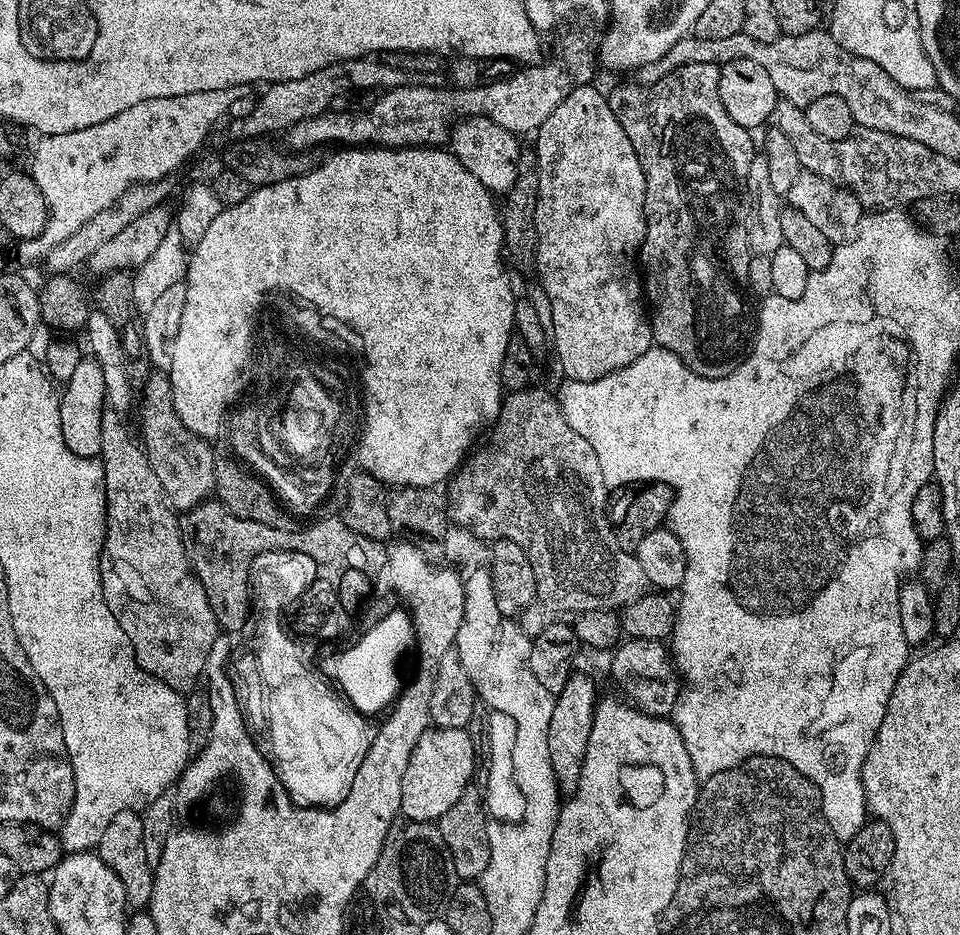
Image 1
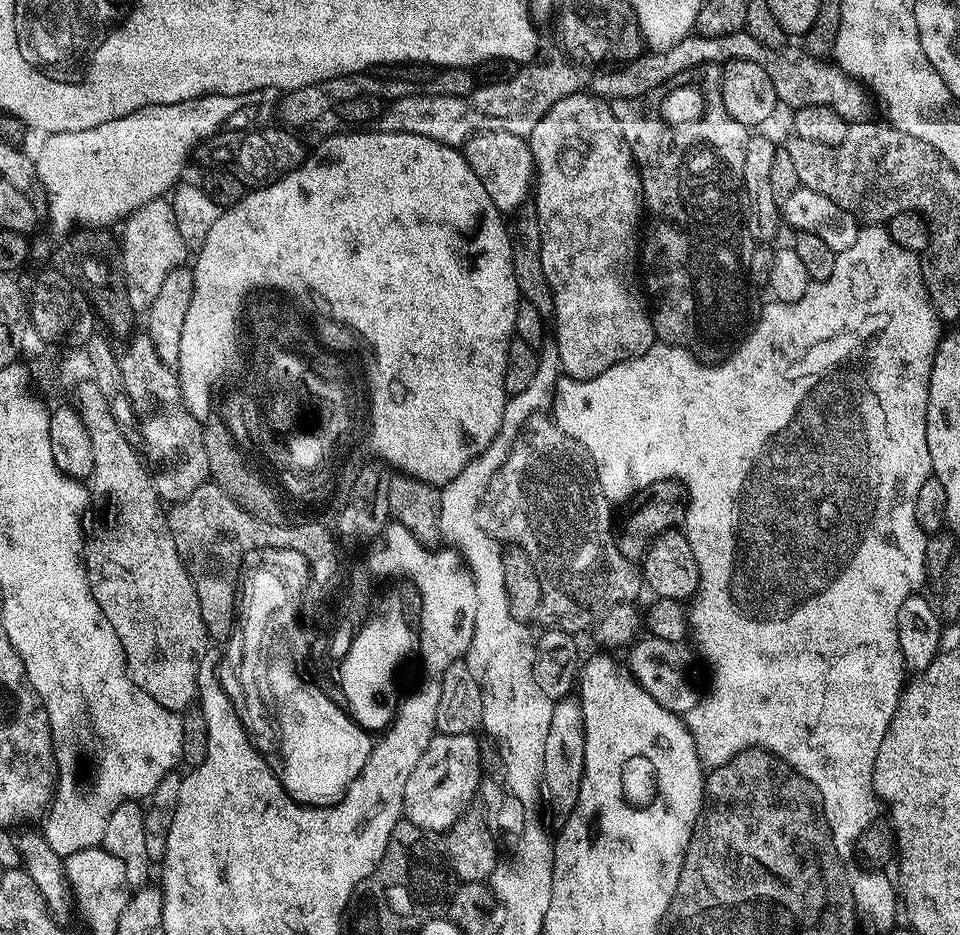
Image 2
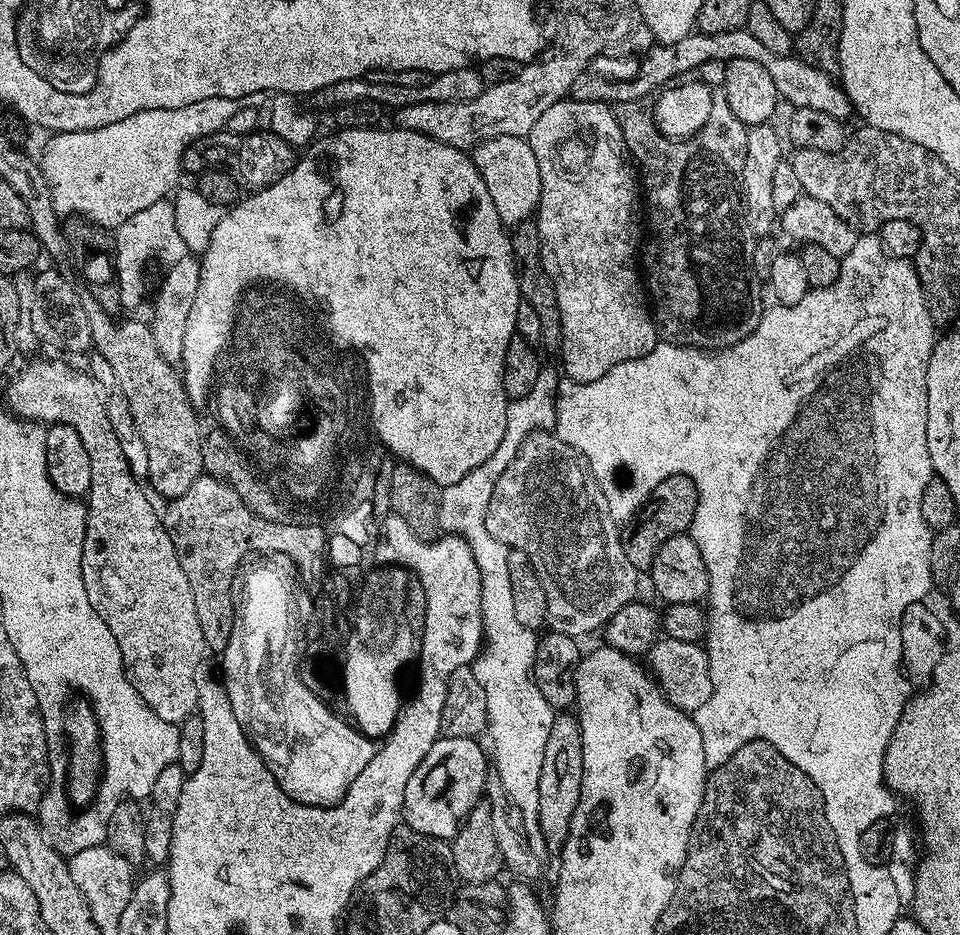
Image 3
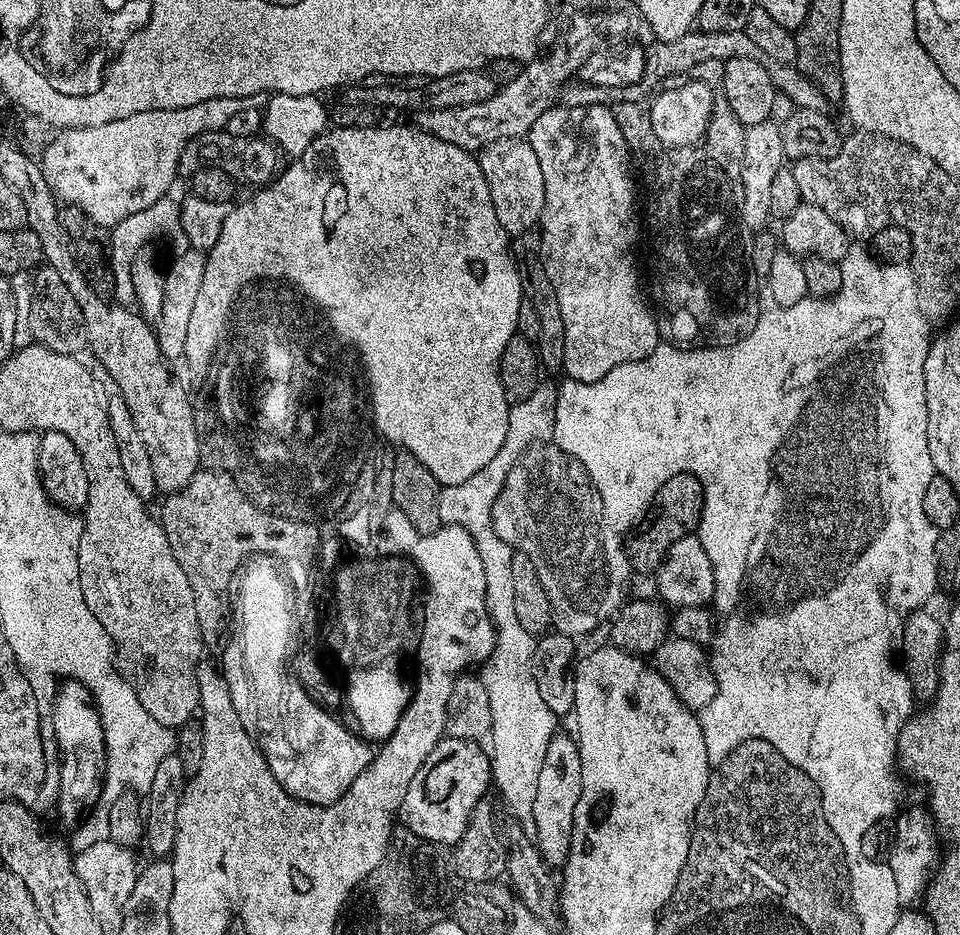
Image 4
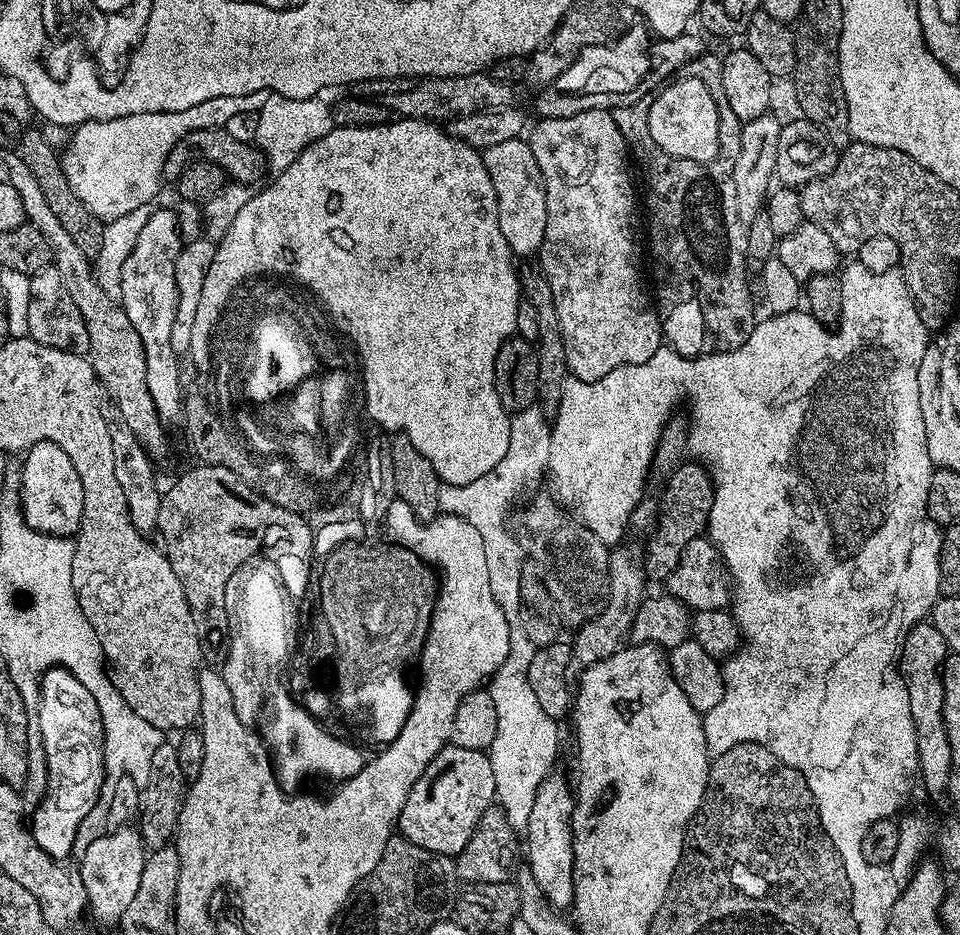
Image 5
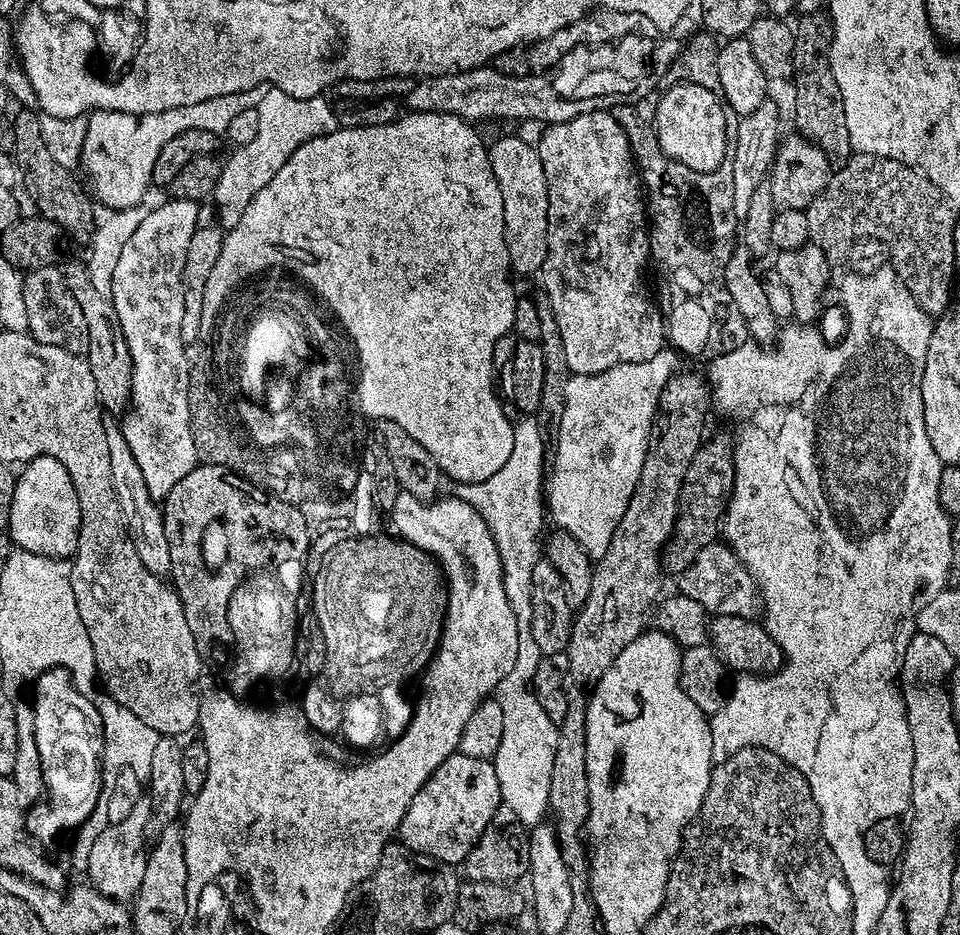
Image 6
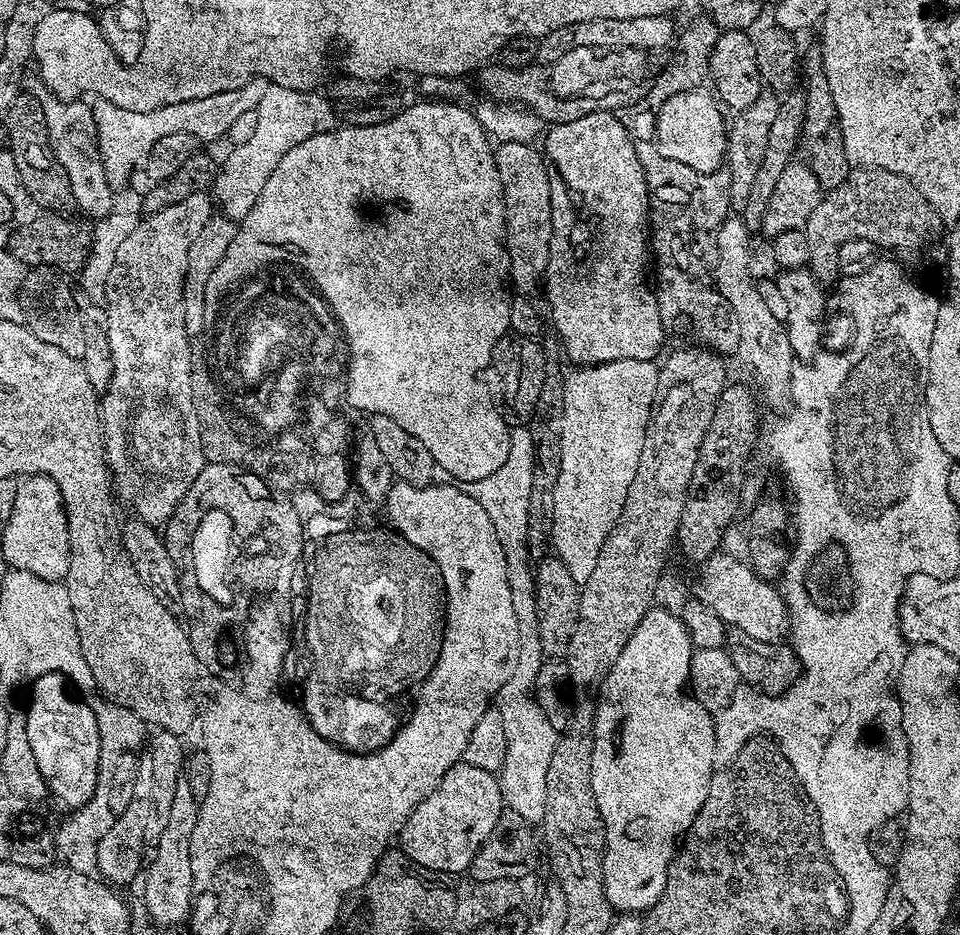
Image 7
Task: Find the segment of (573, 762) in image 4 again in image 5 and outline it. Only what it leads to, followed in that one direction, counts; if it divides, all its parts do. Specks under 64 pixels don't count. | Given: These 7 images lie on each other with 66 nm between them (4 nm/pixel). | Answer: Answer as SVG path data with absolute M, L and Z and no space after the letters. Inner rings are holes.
M559 770L545 776L534 798L526 833L526 866L533 872L542 896L557 910L572 907L574 890L574 846L572 845L572 815L576 809L573 785Z

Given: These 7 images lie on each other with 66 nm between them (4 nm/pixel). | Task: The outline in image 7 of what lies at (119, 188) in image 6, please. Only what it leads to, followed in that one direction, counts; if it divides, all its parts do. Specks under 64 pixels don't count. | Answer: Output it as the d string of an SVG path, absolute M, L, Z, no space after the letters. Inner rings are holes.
M254 78L238 90L226 90L222 94L210 94L210 98L194 98L190 102L174 102L149 112L122 110L122 106L114 106L114 102L97 99L91 107L106 178L113 186L127 185L133 170L143 162L146 154L150 154L154 142L158 142L158 138L166 138L166 134L190 134L200 142L227 137L230 125L240 115L246 114L246 110L256 110L268 86L266 78Z

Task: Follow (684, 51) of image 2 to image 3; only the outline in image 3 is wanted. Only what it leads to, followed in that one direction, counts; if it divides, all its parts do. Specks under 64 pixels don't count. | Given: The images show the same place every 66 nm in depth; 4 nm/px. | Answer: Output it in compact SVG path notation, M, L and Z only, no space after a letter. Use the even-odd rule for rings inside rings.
M744 28L730 30L726 34L706 34L694 30L686 38L673 44L659 43L643 53L641 60L644 61L641 62L640 69L633 76L626 77L627 75L625 75L623 78L613 78L607 74L601 74L601 76L588 80L582 78L577 81L574 96L578 100L602 100L612 106L631 100L642 100L651 97L651 92L659 93L665 86L684 78L679 78L679 76L684 76L687 72L695 73L703 63L711 60L727 62L734 58L750 58L754 62L762 62L762 66L766 66L770 78L774 78L777 97L781 100L789 100L795 109L822 110L842 122L847 121L848 115L853 115L852 100L835 79L831 80L833 77L829 73L806 63L799 55L772 53Z

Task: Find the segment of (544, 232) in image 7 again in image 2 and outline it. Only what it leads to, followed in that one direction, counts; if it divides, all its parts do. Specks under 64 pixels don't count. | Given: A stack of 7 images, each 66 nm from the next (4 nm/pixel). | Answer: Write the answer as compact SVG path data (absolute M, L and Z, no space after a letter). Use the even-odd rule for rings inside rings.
M481 132L471 136L462 146L470 170L478 174L478 182L490 194L490 202L498 206L501 214L511 214L529 199L534 184L532 152L525 137L505 132Z

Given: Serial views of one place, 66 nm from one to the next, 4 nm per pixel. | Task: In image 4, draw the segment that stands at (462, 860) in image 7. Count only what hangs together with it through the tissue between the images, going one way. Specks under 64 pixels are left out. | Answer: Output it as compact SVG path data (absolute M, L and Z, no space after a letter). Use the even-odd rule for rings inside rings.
M445 736L430 754L426 754L426 762L418 766L418 774L414 774L406 798L402 798L399 819L403 827L418 834L418 838L454 846L462 834L466 834L470 814L474 806L489 795L491 784L494 784L492 761L485 745L475 740Z

